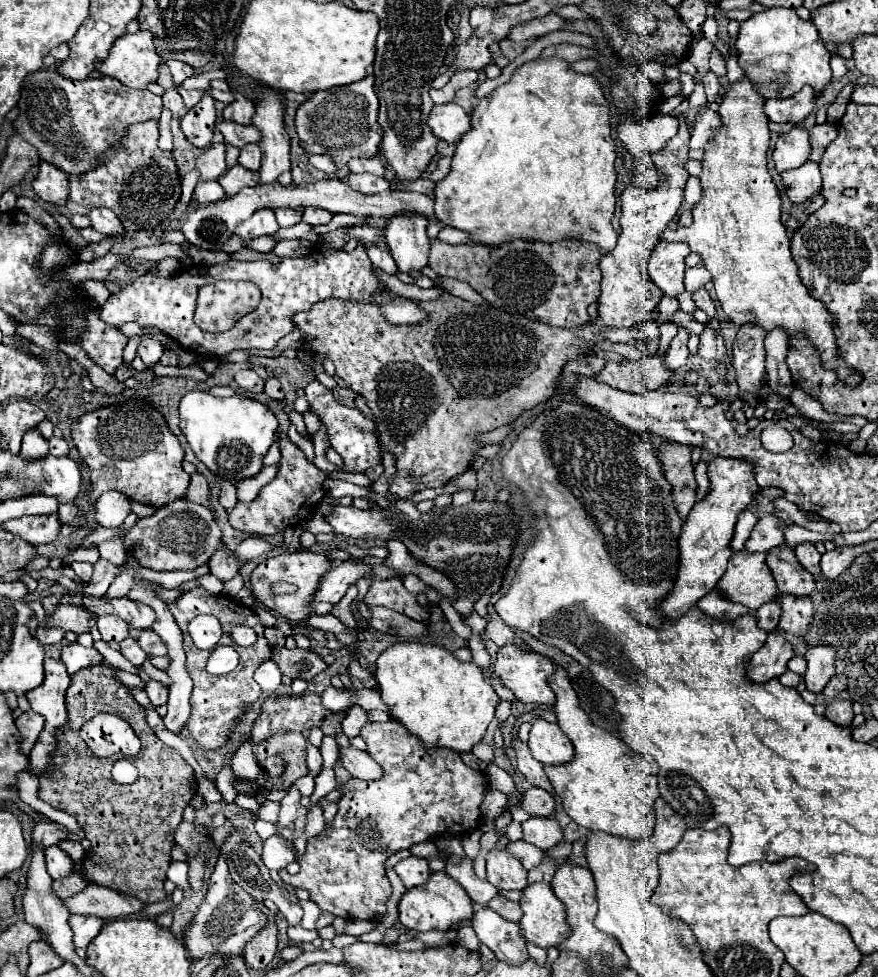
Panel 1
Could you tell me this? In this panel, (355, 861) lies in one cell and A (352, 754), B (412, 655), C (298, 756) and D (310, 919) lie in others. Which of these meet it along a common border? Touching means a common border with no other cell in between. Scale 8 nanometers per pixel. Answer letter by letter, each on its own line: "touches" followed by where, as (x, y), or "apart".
A: touches (376, 763)
B: touches (421, 739)
C: apart
D: touches (316, 904)

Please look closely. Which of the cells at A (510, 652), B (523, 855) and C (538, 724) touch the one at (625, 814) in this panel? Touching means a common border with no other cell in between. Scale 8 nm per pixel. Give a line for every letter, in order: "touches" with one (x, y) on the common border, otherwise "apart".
A: touches (551, 687)
B: apart
C: touches (571, 744)

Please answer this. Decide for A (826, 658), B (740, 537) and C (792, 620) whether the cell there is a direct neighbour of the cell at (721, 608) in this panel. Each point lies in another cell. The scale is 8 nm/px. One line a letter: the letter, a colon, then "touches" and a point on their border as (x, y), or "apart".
A: apart
B: apart
C: apart

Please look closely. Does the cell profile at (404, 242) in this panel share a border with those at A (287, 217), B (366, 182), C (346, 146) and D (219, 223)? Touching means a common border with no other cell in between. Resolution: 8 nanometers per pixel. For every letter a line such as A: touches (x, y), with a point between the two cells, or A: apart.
A: apart
B: apart
C: apart
D: touches (408, 213)

